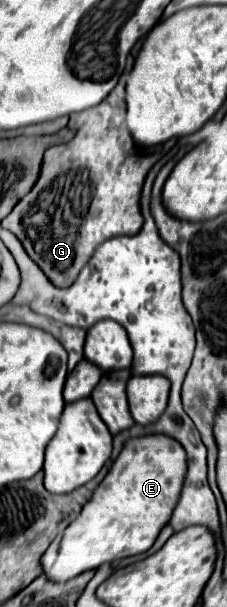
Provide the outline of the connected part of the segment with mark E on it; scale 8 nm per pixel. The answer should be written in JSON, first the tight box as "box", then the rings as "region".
{"box":[42,436,186,584],"region":[[[168,436],[128,440],[106,478],[94,490],[80,516],[50,544],[42,556],[42,574],[56,584],[114,560],[146,552],[170,520],[186,476],[186,452]]]}

